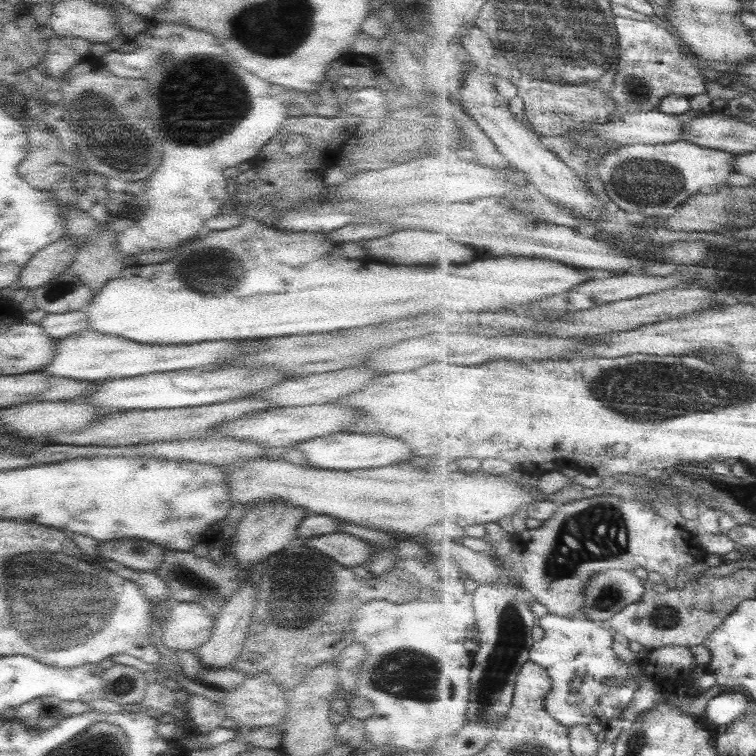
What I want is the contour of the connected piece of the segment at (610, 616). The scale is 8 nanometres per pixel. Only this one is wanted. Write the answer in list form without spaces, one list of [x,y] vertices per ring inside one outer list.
[[[610,569],[592,577],[586,589],[586,618],[612,621],[627,606],[640,602],[649,591],[633,570]]]

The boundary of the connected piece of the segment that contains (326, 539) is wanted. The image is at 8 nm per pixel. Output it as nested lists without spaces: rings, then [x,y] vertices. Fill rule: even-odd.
[[[334,530],[331,533],[304,539],[303,542],[346,567],[365,563],[373,555],[368,541],[344,531]]]

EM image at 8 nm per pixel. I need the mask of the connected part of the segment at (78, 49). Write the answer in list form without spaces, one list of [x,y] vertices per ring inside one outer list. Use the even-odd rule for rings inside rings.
[[[54,35],[49,38],[42,65],[51,77],[60,81],[73,66],[90,56],[92,45],[89,40],[82,37]]]

